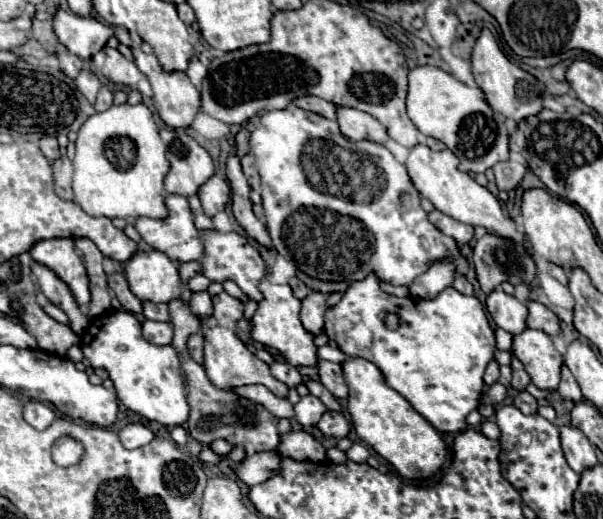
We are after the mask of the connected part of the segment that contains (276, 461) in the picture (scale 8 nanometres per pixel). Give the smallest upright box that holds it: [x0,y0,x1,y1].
[236,451,282,487]

